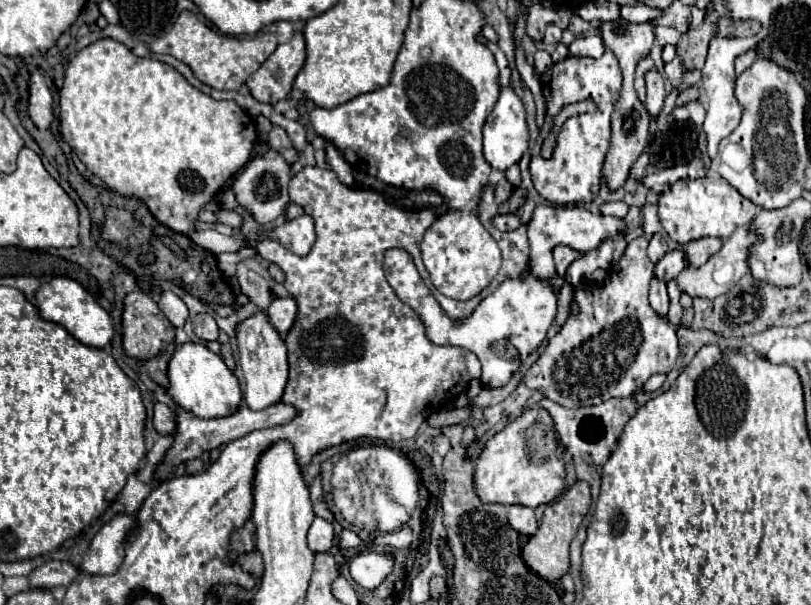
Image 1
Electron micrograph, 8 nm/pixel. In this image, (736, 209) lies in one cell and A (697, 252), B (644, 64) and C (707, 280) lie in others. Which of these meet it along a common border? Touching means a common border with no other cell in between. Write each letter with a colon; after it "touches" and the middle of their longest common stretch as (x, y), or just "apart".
A: touches (701, 238)
B: apart
C: touches (735, 230)

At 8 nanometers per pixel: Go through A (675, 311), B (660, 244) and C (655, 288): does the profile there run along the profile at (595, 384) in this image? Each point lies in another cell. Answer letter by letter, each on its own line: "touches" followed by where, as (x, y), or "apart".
A: touches (670, 322)
B: touches (647, 253)
C: touches (649, 302)

